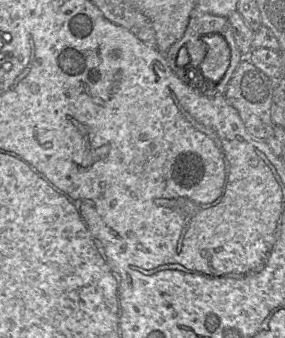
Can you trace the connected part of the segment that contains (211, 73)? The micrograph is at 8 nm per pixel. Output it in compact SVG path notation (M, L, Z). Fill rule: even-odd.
M218 33L206 34L202 40L206 45L206 55L200 65L200 72L208 82L219 82L230 65L230 47Z

